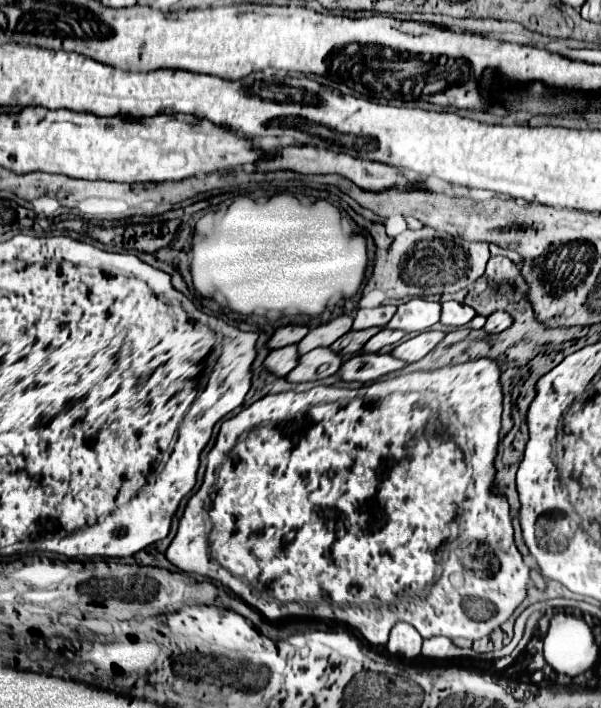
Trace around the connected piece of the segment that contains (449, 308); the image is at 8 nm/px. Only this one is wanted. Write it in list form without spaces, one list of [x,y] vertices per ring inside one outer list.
[[[447,301],[447,303],[443,303],[441,323],[443,325],[451,325],[451,327],[463,327],[475,315],[477,315],[475,309],[471,309],[469,305],[463,305],[463,303],[457,303],[457,301]]]

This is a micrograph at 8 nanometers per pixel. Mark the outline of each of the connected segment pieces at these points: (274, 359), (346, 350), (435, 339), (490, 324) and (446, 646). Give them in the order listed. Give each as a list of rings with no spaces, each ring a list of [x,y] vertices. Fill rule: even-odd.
[[[297,345],[279,349],[279,351],[271,351],[269,357],[265,359],[265,367],[279,377],[289,375],[289,371],[293,371],[299,363],[299,355],[297,355]]]
[[[371,327],[371,329],[363,329],[363,331],[349,331],[347,335],[343,335],[343,339],[337,339],[331,349],[339,355],[349,355],[355,353],[359,349],[363,349],[363,343],[367,343],[373,335],[377,335],[381,331],[381,327]]]
[[[425,331],[425,333],[415,335],[413,339],[403,341],[399,347],[395,347],[393,355],[397,355],[397,359],[413,363],[413,361],[423,359],[429,351],[433,351],[443,339],[445,339],[443,331]]]
[[[497,311],[497,313],[487,317],[487,323],[485,323],[483,329],[487,333],[501,333],[501,331],[509,329],[511,325],[513,325],[513,317],[509,313],[505,313],[505,311]]]
[[[431,637],[423,641],[423,657],[431,659],[453,659],[453,657],[463,657],[465,649],[459,649],[453,645],[451,639],[447,637]]]

